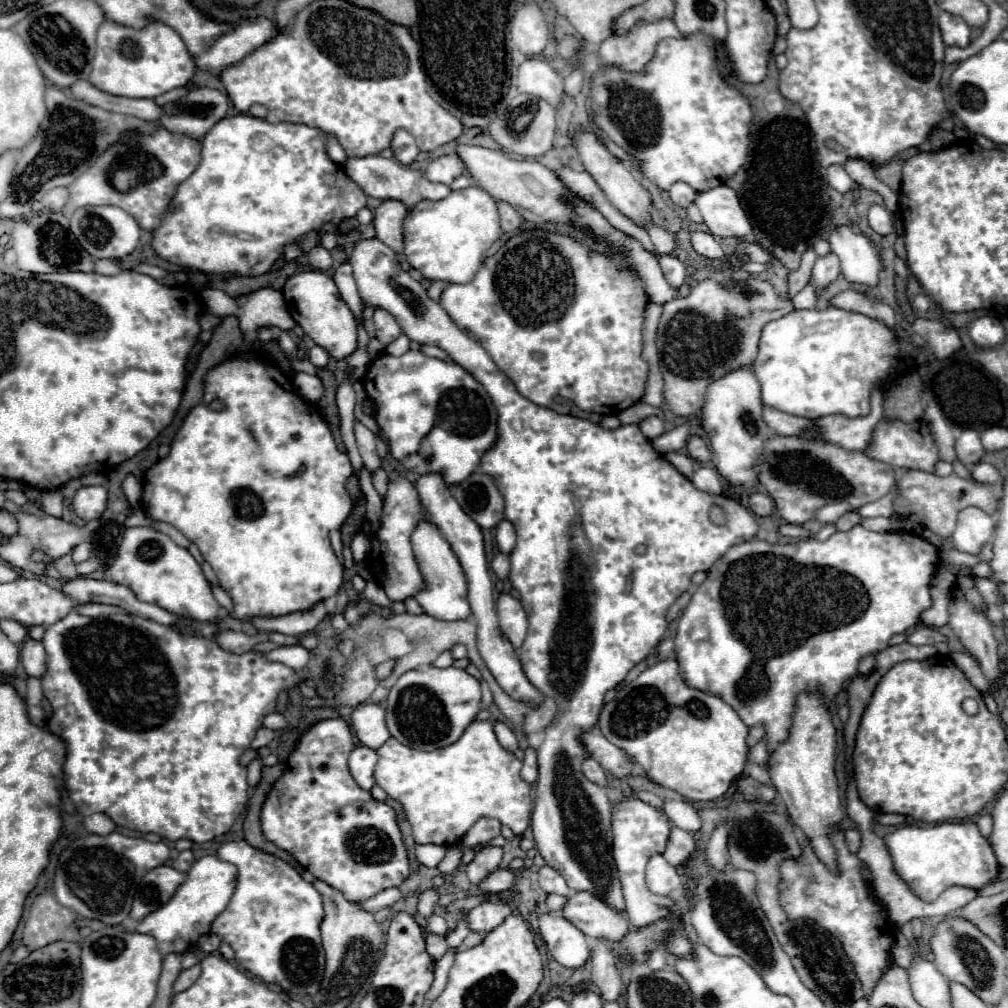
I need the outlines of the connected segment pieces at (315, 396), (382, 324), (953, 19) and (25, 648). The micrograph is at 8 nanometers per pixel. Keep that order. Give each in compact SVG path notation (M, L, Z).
M297 372L295 374L295 386L297 386L299 394L309 402L317 402L323 396L323 384L321 384L321 380L317 376Z
M375 310L373 314L373 324L375 324L375 338L387 346L391 344L399 334L401 334L401 328L397 326L397 322L393 320L393 316L389 316L389 312L385 310Z
M941 12L939 28L943 34L943 42L947 46L961 46L963 48L971 42L971 28L959 16L953 16L949 12Z
M27 638L21 644L21 664L27 672L27 676L41 676L45 672L45 648L41 642Z

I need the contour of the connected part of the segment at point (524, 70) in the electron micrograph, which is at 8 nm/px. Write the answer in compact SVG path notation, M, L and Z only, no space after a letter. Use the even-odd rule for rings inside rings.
M529 58L519 66L517 88L519 92L547 100L553 108L561 108L565 100L563 78L541 58Z

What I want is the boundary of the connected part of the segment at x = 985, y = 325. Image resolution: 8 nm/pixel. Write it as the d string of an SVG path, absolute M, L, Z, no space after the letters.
M981 316L973 320L967 328L969 328L969 338L979 348L993 348L1001 344L1005 338L1005 328L997 318L991 316Z

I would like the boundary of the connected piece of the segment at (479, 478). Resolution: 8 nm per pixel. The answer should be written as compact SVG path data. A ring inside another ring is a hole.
M473 472L473 476L451 488L451 496L485 530L495 528L503 520L503 496L491 476Z

